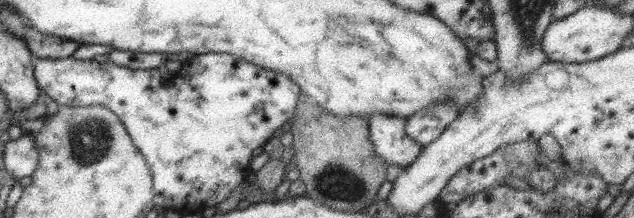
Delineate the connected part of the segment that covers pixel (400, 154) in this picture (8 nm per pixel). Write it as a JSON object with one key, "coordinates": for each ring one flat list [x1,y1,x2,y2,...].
{"coordinates":[[371,114,366,120,375,154,387,165,393,164,402,170,417,158,421,145,405,134,405,118,389,114]]}

